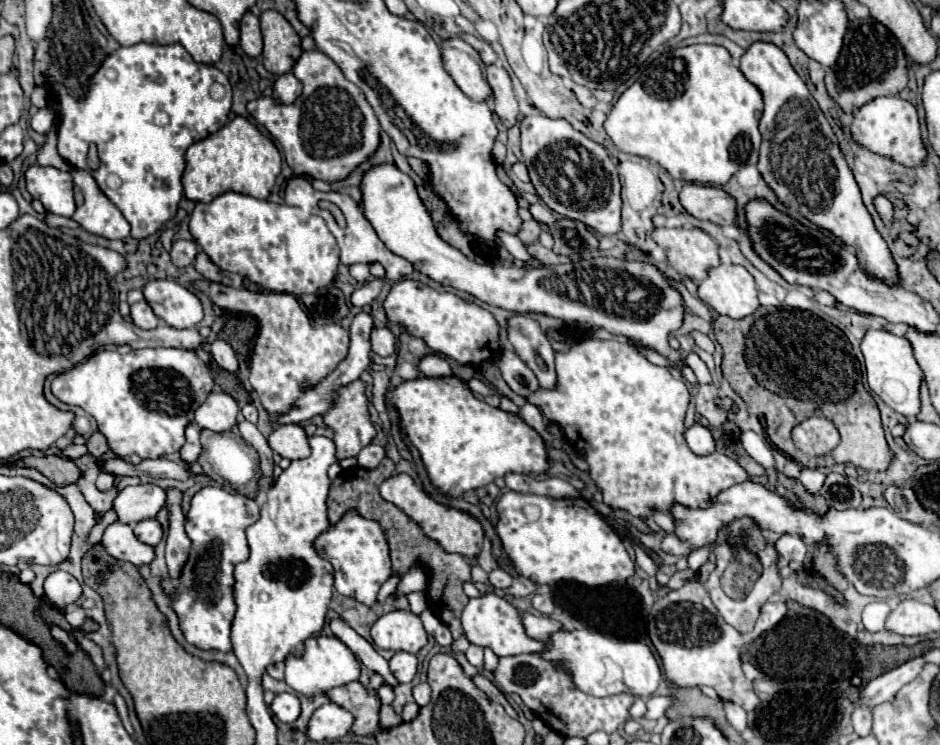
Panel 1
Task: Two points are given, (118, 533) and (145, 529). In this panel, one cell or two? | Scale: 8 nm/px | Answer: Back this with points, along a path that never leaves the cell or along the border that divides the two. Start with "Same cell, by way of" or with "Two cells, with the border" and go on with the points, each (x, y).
Two cells, with the border (131, 525), (134, 534), (136, 535), (136, 538), (138, 538), (140, 542), (145, 542), (146, 544), (150, 544), (150, 546), (155, 547)

